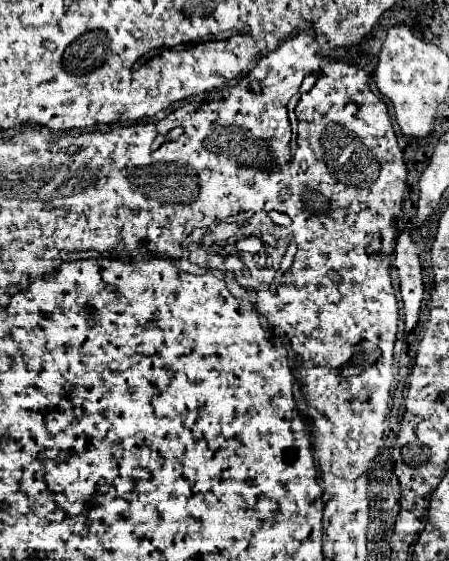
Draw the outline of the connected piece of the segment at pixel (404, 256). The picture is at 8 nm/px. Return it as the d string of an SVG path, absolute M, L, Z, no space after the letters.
M408 232L400 234L394 250L394 266L400 278L400 296L404 304L404 324L406 334L410 334L418 324L418 310L424 294L422 268L418 258L418 248Z

